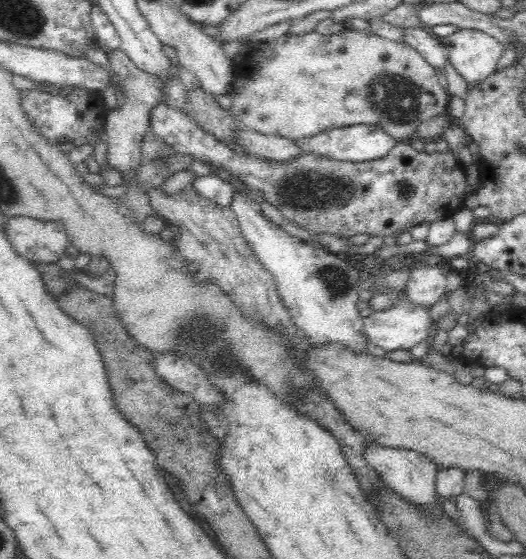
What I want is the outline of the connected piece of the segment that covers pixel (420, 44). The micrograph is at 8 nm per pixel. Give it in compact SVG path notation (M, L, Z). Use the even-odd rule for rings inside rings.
M421 26L403 29L403 41L415 49L436 71L445 69L447 58L446 48L439 39L431 35L430 30Z

